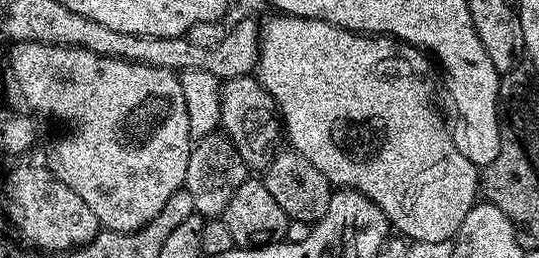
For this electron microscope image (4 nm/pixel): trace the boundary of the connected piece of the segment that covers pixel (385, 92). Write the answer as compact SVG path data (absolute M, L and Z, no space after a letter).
M274 16L267 26L263 25L260 30L260 45L258 48L258 64L256 77L262 87L272 96L272 100L278 105L278 112L284 127L285 141L297 154L302 154L324 176L334 188L345 188L347 191L359 190L368 200L372 200L384 212L384 216L390 221L391 227L401 237L410 242L423 242L424 240L436 240L448 242L458 233L460 224L480 194L480 170L473 166L460 152L460 148L454 142L452 130L446 127L438 106L434 103L434 82L429 78L432 62L427 55L423 54L416 46L410 46L393 36L371 36L365 32L346 30L342 26L334 26L325 22L322 18L296 18L293 16Z

